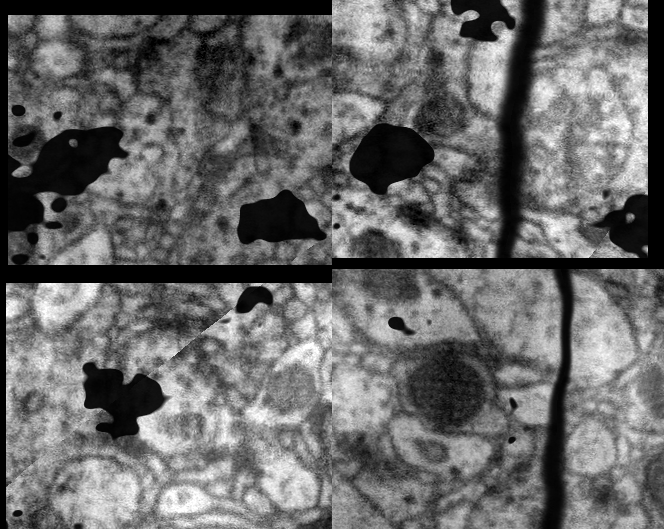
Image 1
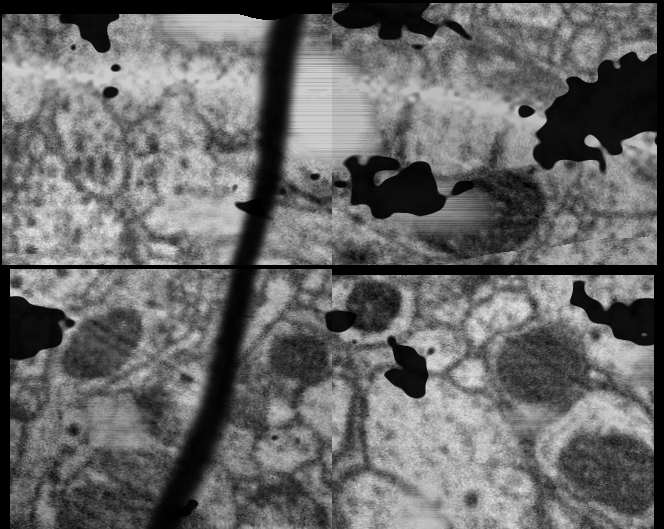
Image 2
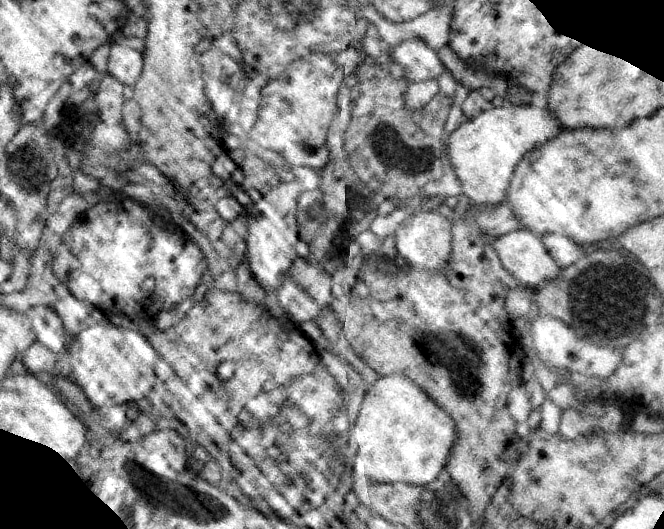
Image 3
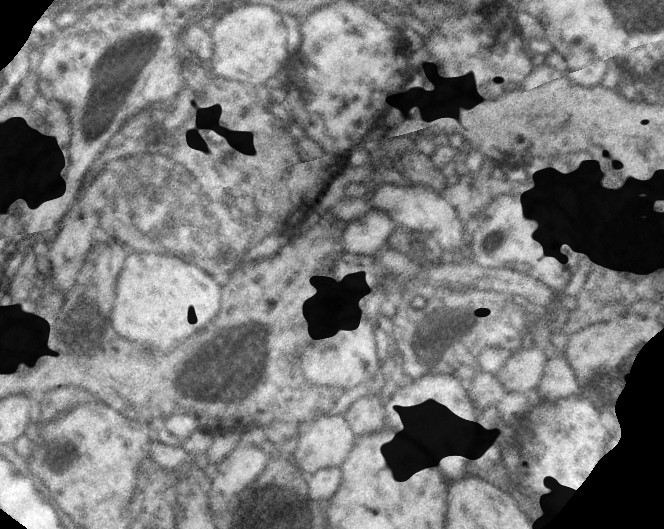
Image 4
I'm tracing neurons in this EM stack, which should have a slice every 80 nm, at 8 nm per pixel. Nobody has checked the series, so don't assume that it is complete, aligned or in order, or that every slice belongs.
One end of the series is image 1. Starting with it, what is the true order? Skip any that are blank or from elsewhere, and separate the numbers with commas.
1, 3, 4, 2

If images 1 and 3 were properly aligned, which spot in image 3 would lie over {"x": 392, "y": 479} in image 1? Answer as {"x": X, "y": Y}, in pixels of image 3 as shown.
{"x": 596, "y": 401}

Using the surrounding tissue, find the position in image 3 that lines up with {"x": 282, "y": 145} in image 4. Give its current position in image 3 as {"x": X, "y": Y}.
{"x": 210, "y": 321}

